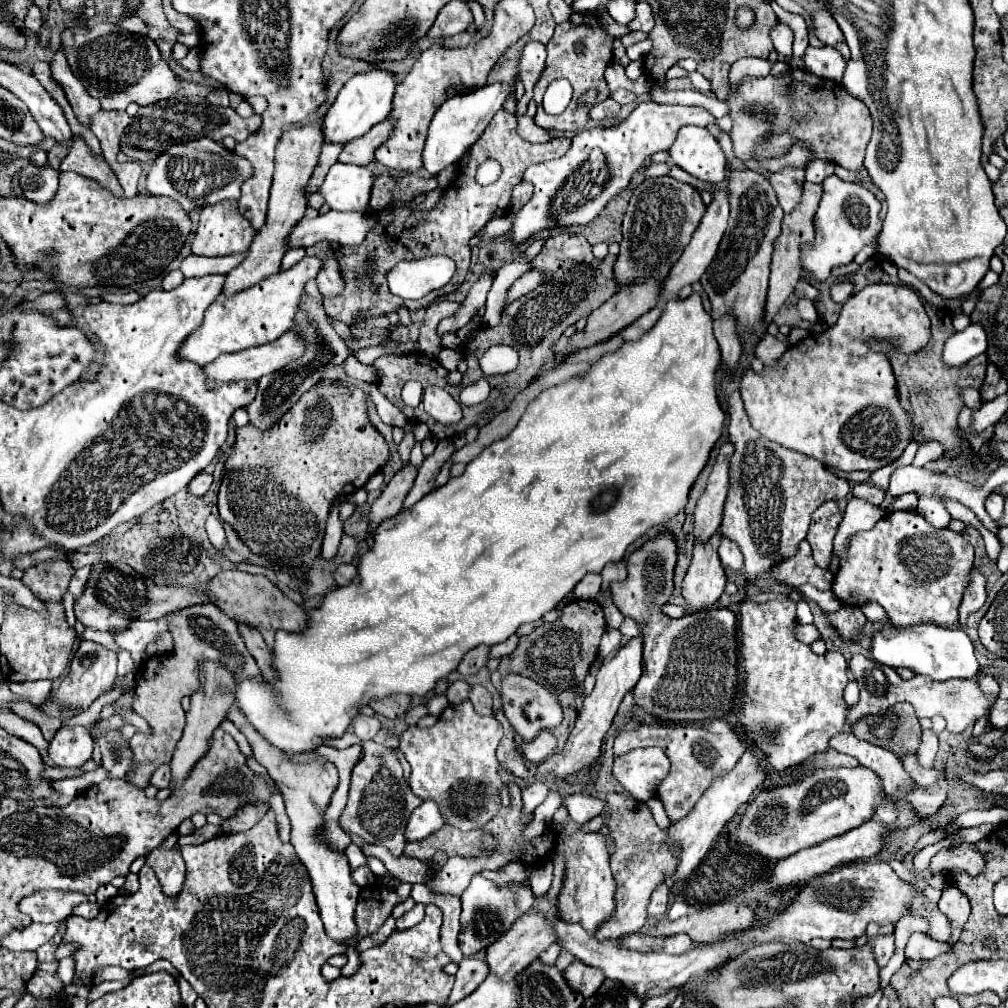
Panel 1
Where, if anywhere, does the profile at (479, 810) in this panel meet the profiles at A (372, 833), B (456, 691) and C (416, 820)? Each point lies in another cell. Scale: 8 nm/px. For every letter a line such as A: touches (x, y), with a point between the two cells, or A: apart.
A: touches (413, 792)
B: touches (459, 703)
C: touches (438, 807)

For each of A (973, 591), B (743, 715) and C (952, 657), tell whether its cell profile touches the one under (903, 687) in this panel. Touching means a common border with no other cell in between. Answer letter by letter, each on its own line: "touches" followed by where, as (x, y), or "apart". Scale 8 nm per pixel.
A: apart
B: touches (845, 717)
C: touches (946, 679)

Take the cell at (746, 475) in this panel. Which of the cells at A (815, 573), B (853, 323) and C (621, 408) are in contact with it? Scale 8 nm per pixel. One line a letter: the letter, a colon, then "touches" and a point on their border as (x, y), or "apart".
A: touches (785, 558)
B: touches (769, 438)
C: touches (727, 417)

